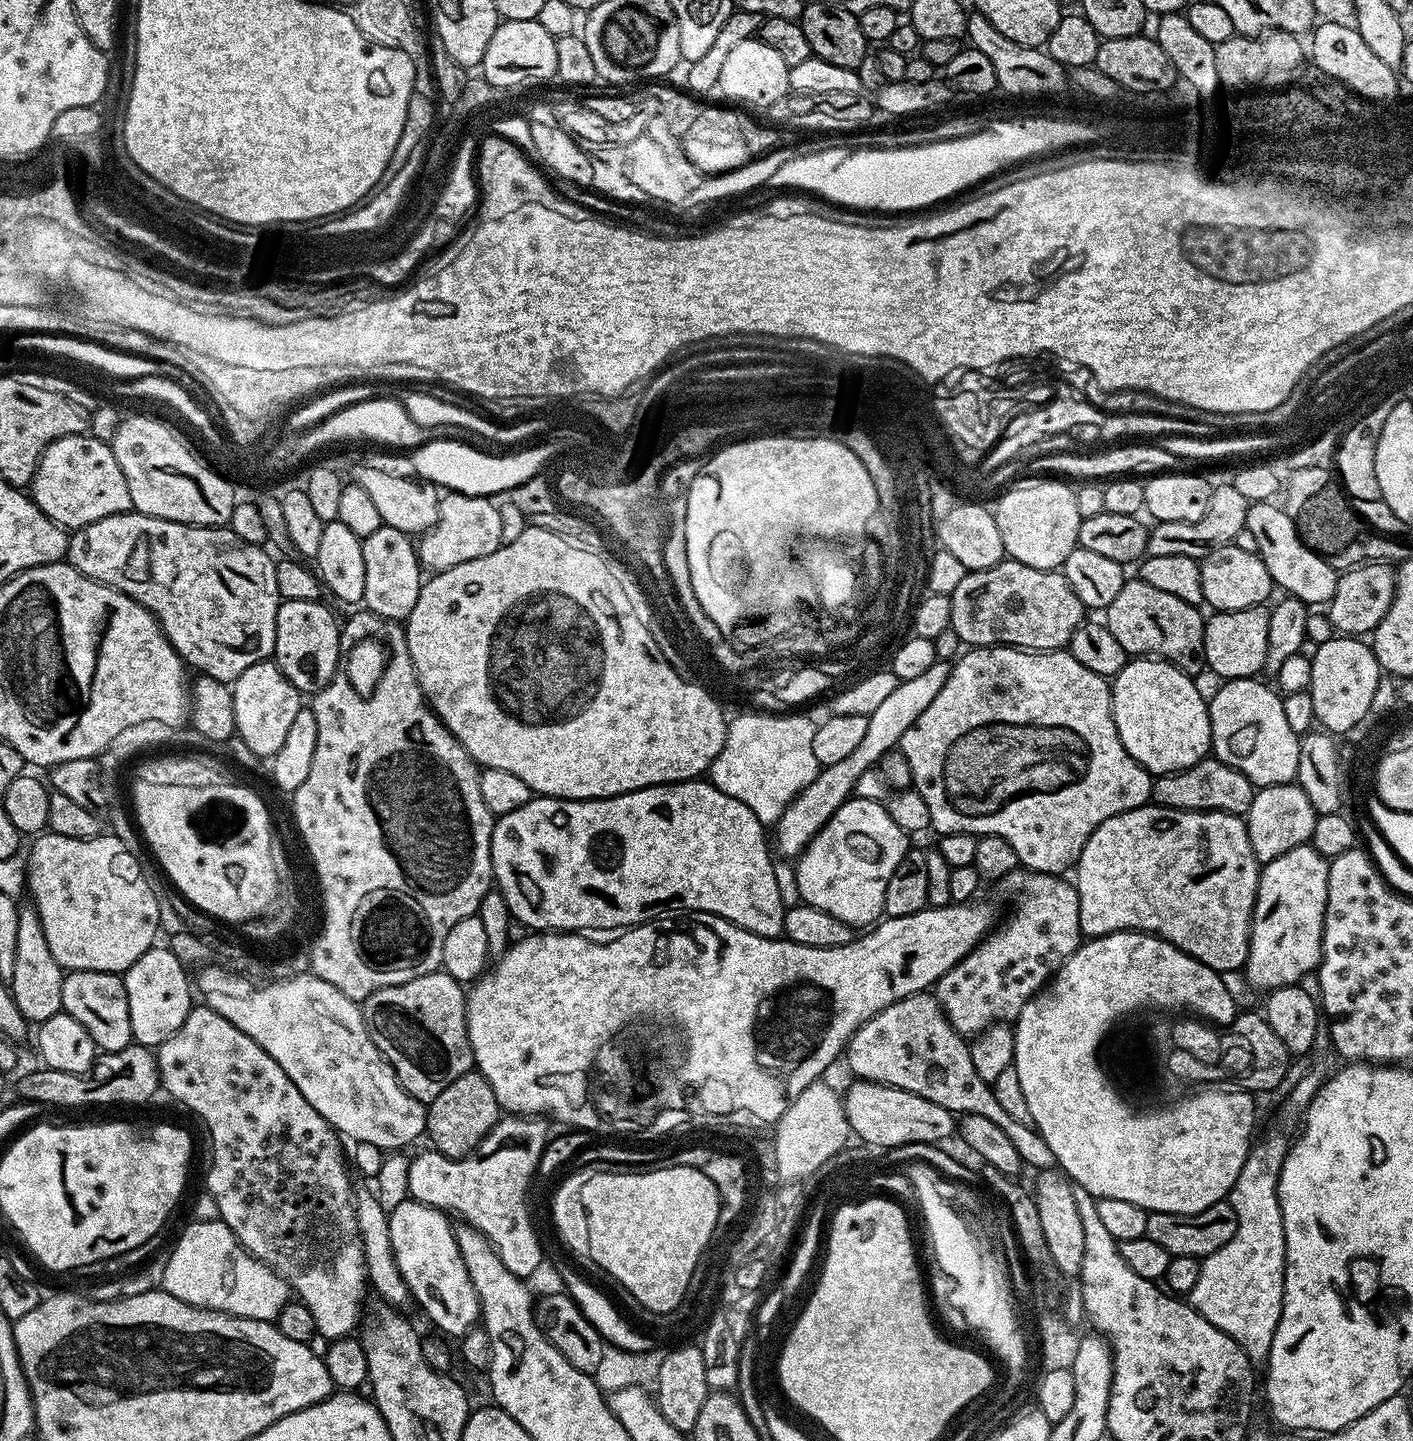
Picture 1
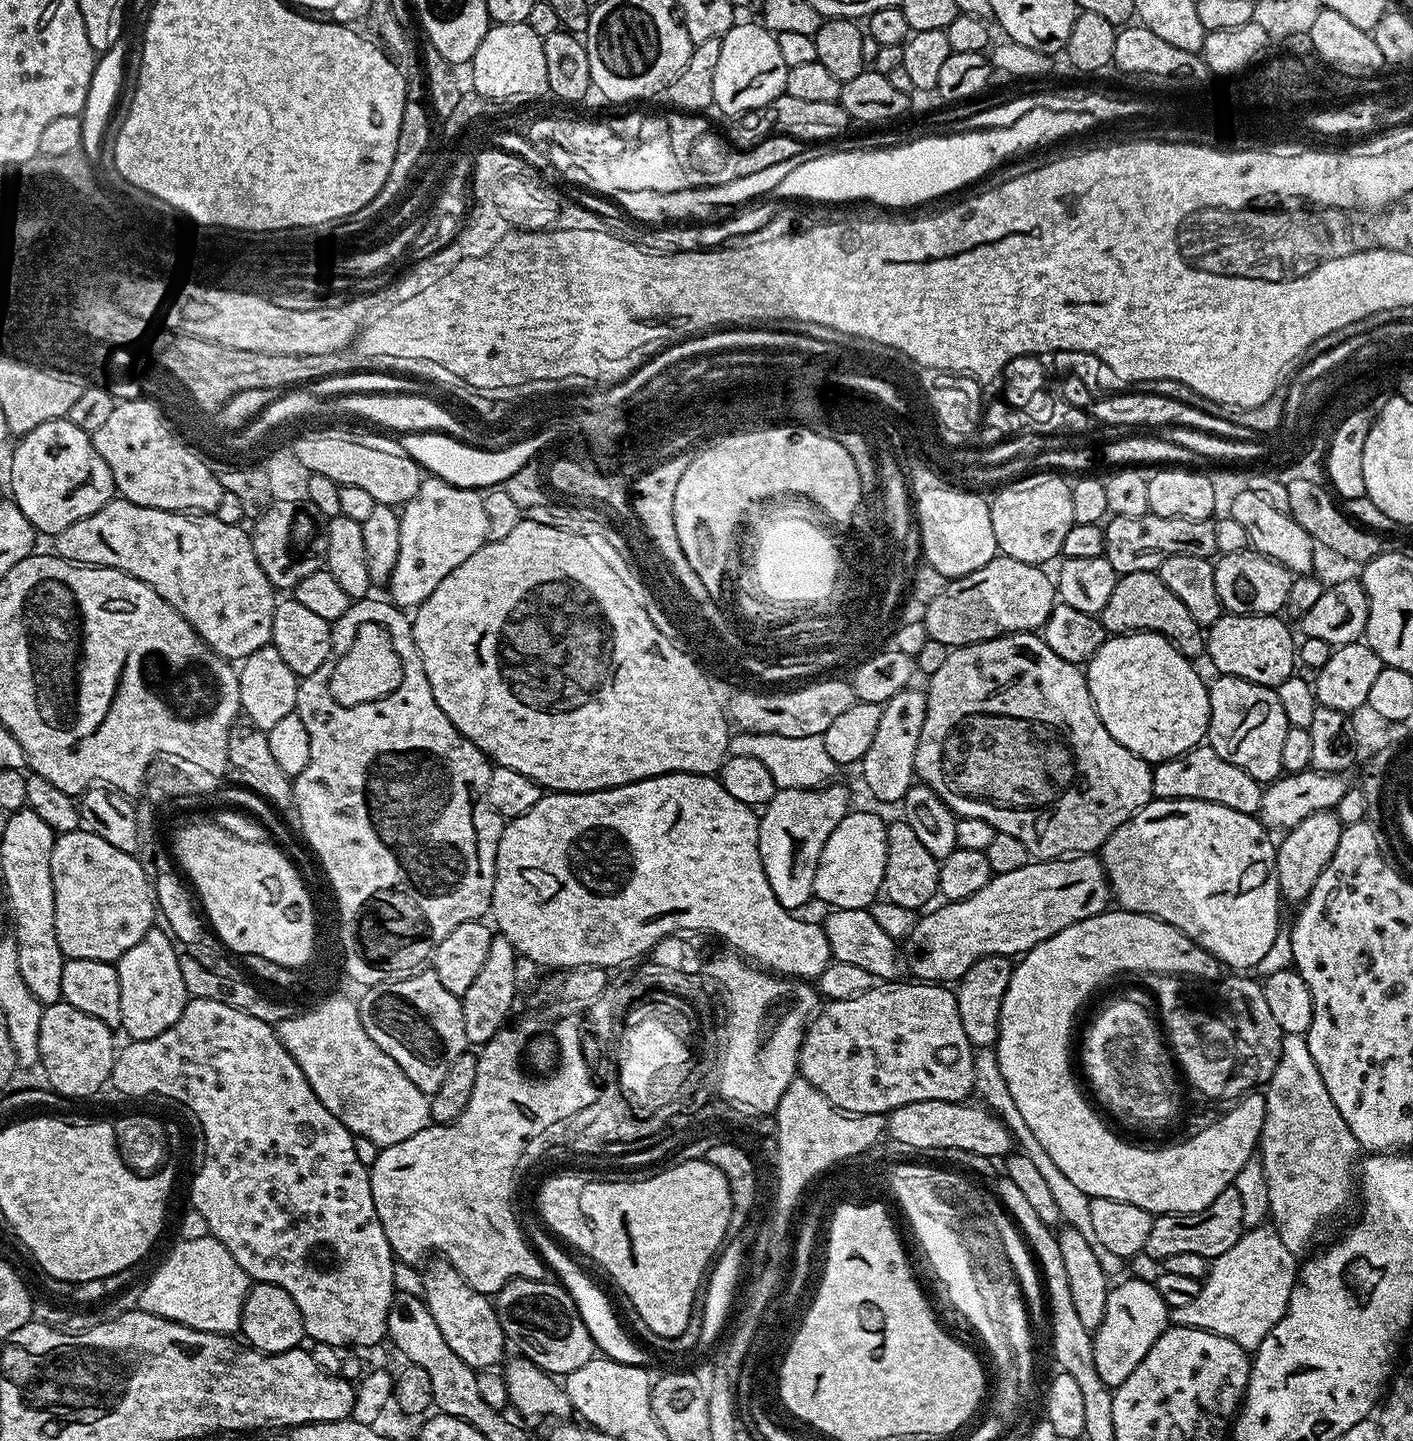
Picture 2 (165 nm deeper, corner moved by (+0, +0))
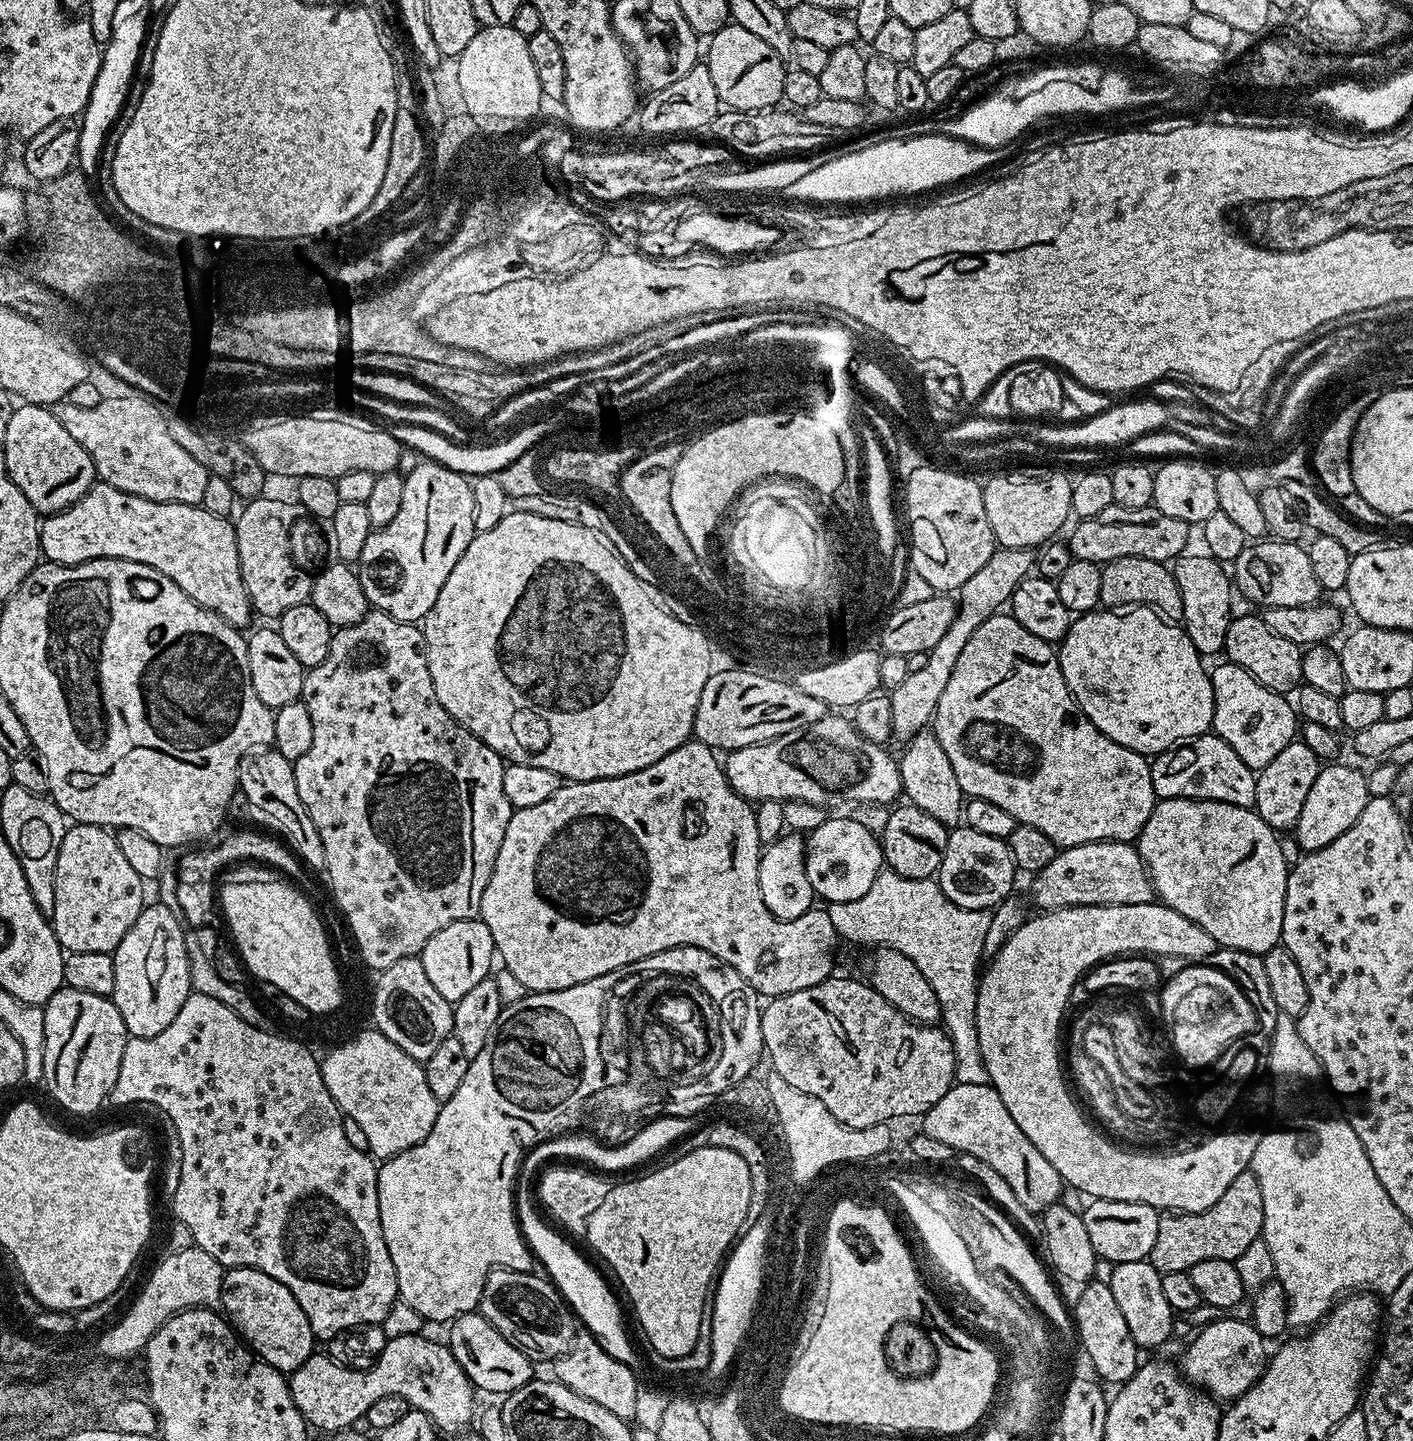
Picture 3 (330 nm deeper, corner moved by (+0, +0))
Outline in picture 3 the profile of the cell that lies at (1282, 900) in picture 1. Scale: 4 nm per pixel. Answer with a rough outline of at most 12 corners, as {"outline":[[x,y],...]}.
{"outline":[[1321,767],[1294,835],[1304,852],[1330,846],[1370,803],[1367,775]]}

